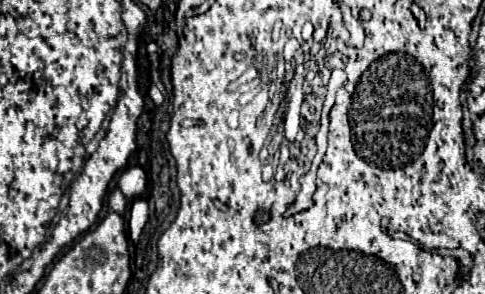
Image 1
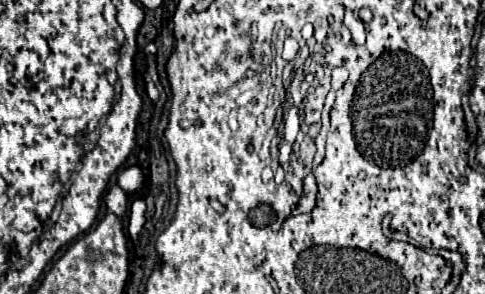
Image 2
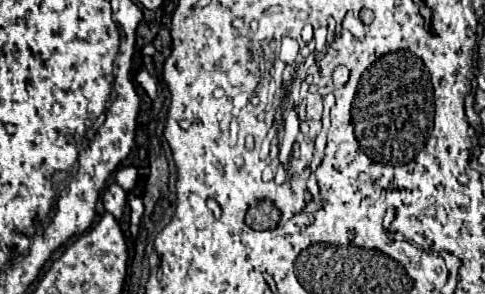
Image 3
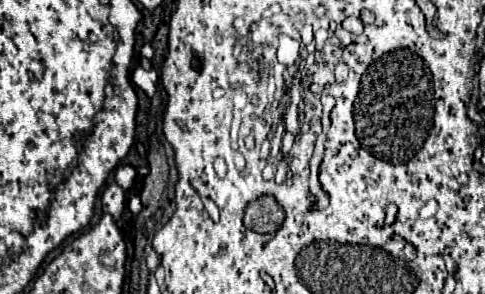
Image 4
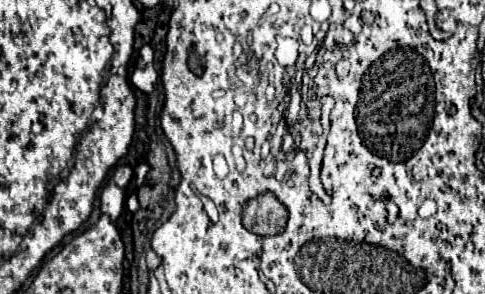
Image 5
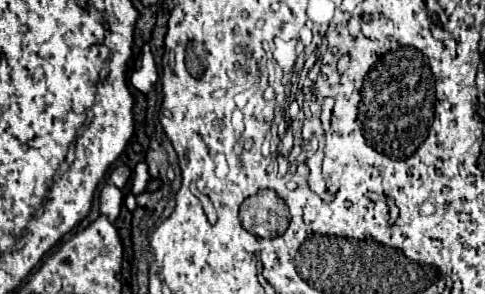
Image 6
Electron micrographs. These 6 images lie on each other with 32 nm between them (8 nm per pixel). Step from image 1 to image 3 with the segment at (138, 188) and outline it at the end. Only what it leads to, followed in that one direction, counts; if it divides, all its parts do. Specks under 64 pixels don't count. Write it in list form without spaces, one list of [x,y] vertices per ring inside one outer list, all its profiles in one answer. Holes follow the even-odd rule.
[[[134,166],[120,168],[116,172],[116,184],[120,184],[124,190],[132,190],[138,184],[138,170]]]

